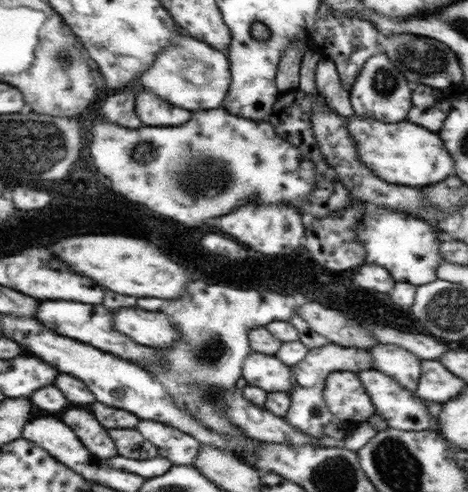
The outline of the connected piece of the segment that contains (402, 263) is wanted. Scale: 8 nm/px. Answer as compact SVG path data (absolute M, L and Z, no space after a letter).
M372 202L365 204L365 213L360 220L358 238L366 244L366 262L384 266L396 282L408 282L418 287L438 279L441 245L439 236L443 230L436 229L430 220L414 216L406 210L380 208Z

